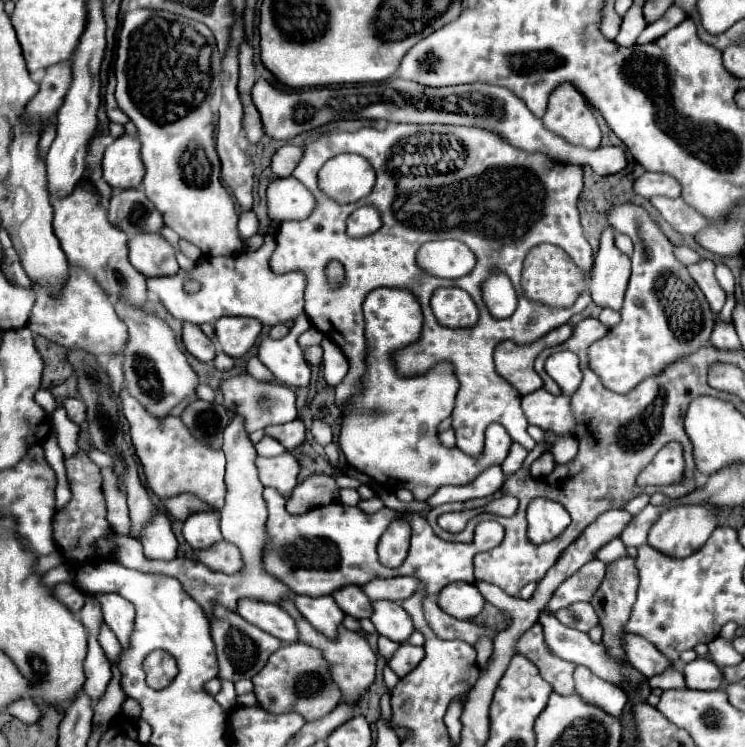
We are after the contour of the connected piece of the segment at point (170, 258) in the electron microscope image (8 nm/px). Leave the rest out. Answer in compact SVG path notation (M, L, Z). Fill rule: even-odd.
M135 234L129 240L129 262L147 278L177 274L175 252L161 234Z

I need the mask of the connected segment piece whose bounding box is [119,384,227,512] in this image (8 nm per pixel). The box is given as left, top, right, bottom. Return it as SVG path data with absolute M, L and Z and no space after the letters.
M123 384L123 390L119 392L119 398L123 402L123 414L129 420L131 426L131 440L135 446L135 452L145 468L147 486L159 496L169 498L177 496L181 492L191 492L199 500L207 503L218 512L225 502L225 454L221 450L211 450L209 446L203 446L189 430L183 426L181 418L167 416L167 418L155 418L153 414L147 414L135 398L131 398L127 386Z

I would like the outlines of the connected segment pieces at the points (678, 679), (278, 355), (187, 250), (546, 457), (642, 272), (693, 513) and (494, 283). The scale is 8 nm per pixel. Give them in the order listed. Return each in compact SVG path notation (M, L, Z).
M669 668L663 674L657 674L657 676L649 678L649 686L651 688L661 688L661 690L683 690L683 688L687 688L683 674L677 672L675 668Z
M303 312L294 320L289 334L281 340L263 338L257 350L257 358L271 370L275 380L287 386L309 386L311 370L303 358L303 350L297 342L299 335L311 326L308 316Z
M179 240L179 250L195 263L198 263L202 257L202 252L196 246L183 242L183 240Z
M541 454L533 464L531 464L531 476L533 478L545 478L553 472L555 468L555 458L553 454Z
M633 202L615 204L607 212L607 222L617 234L627 234L633 240L633 272L625 292L621 322L589 348L589 364L609 390L627 392L645 378L661 374L671 362L709 344L715 314L697 282L689 276L687 266L675 258L677 246L661 232L643 206Z
M695 504L695 506L675 506L661 514L661 518L653 524L649 530L647 544L661 554L667 554L671 558L687 558L691 552L699 550L703 542L711 536L711 532L719 526L719 510L711 504Z
M493 274L483 284L483 300L495 318L507 318L517 308L517 292L511 280L503 274Z

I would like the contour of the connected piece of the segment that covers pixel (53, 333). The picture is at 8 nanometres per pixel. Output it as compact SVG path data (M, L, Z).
M69 266L69 276L55 296L45 288L35 288L35 306L31 310L31 318L27 324L35 334L49 338L69 350L85 348L93 354L115 354L121 352L127 342L127 326L115 314L113 300L103 292L103 288L87 274L87 270L79 270L77 266Z

